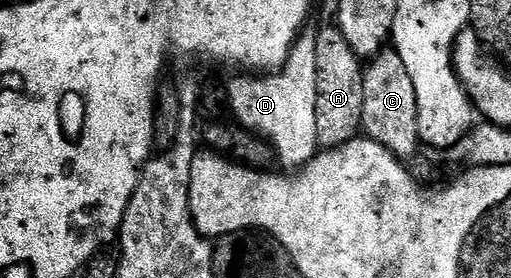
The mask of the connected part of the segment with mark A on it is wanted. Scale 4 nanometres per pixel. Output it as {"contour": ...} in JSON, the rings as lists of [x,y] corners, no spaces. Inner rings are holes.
{"contour":[[[337,27],[317,30],[316,39],[316,139],[322,149],[335,149],[362,133],[364,111],[363,64],[348,47]]]}

